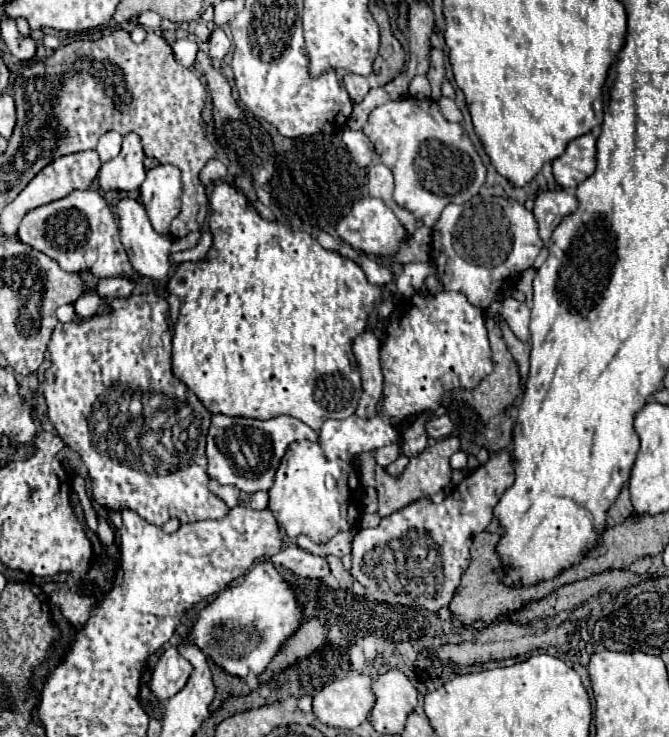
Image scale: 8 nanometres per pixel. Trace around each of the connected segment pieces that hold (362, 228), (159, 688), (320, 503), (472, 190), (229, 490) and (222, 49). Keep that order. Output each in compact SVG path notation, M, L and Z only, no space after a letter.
M373 197L357 201L351 213L337 223L335 231L343 241L339 253L349 259L355 259L357 251L363 251L367 255L393 255L405 243L405 229L401 227L399 219L381 199L373 199Z
M173 645L161 655L159 663L155 665L149 689L159 701L165 701L185 687L189 675L191 675L191 663L187 663L187 659L183 659L177 647Z
M295 441L287 447L269 491L267 509L289 537L307 535L315 543L327 543L339 531L353 529L361 515L363 489L351 463L329 461L313 441Z
M407 97L407 99L399 99L399 101L387 101L371 111L367 125L363 127L363 133L375 145L375 153L379 155L381 163L387 165L395 175L395 203L399 207L411 211L427 227L433 227L433 223L439 219L439 215L447 203L451 203L451 201L467 203L471 197L475 197L479 193L481 185L485 183L487 167L483 165L483 159L477 153L467 131L461 127L461 123L447 121L441 115L439 105L431 99Z
M219 485L219 487L215 489L215 493L217 493L229 507L235 507L235 505L239 503L239 491L237 491L235 487L231 487L231 485L229 485L229 487L221 487L221 485Z
M217 27L217 29L211 33L211 37L209 37L209 55L211 55L213 59L223 59L223 57L227 55L229 47L231 47L229 37L225 35L225 31L223 31L221 27Z

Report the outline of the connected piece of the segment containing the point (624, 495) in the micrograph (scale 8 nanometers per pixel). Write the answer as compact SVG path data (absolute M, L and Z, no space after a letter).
M623 485L615 503L609 507L609 517L611 519L627 519L631 513L633 513L633 505L629 501L629 487Z

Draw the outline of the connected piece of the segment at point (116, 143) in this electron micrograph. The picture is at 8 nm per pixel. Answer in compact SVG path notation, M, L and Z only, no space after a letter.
M109 131L107 135L101 135L95 151L99 153L99 157L101 157L103 163L109 161L109 159L113 159L113 157L117 157L119 151L121 151L121 135L115 133L115 131Z

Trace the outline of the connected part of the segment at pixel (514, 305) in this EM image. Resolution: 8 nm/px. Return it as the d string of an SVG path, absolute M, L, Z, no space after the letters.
M507 297L501 301L501 315L507 321L507 325L511 327L511 331L527 341L529 339L529 321L531 321L531 309L527 303L521 303L513 297Z

